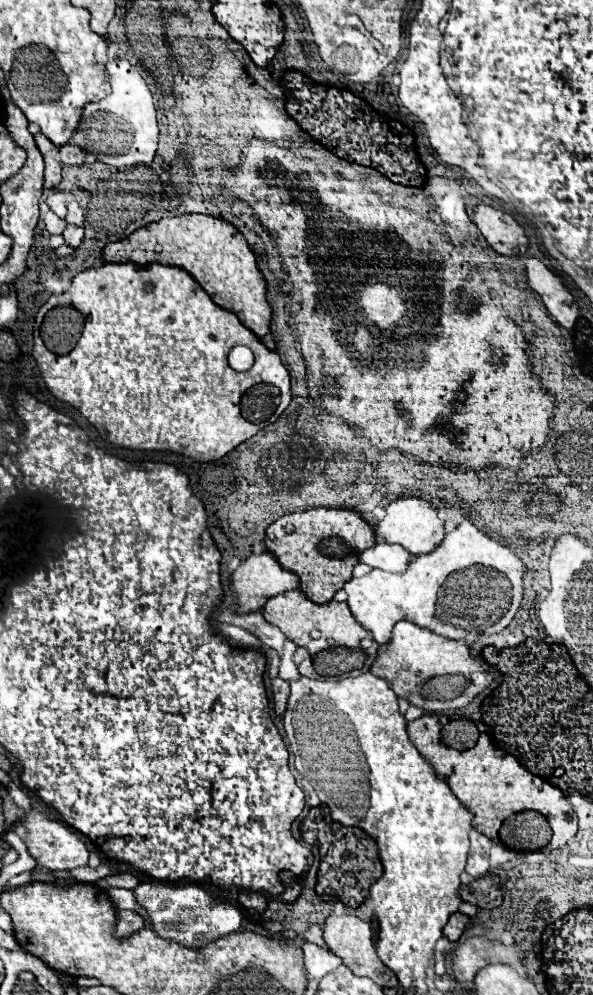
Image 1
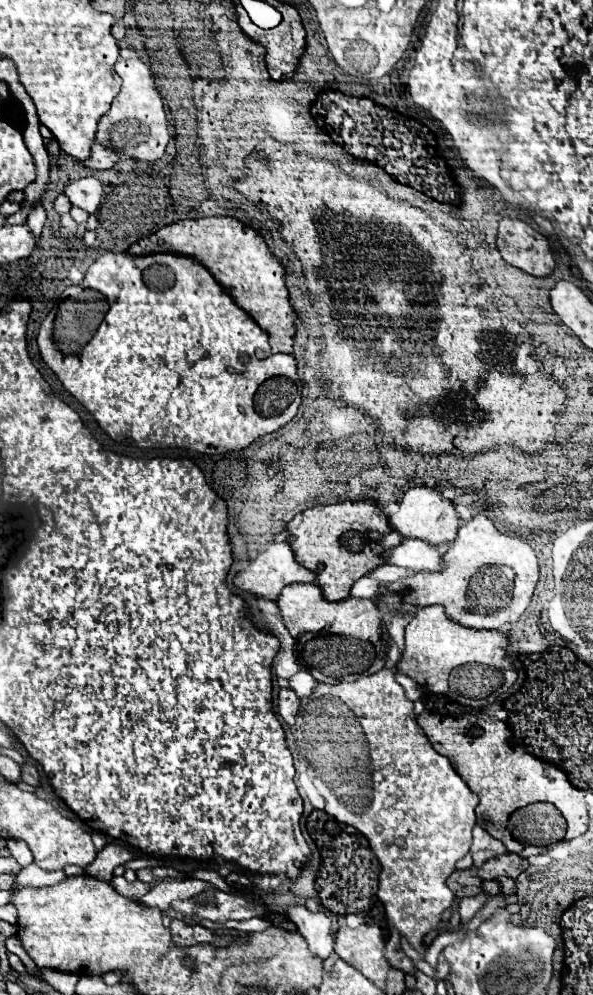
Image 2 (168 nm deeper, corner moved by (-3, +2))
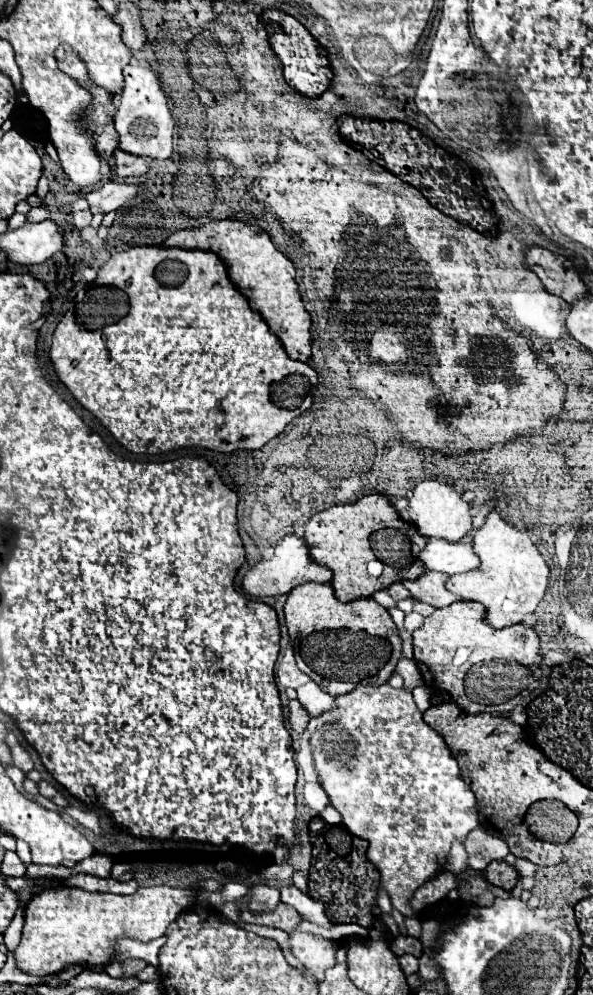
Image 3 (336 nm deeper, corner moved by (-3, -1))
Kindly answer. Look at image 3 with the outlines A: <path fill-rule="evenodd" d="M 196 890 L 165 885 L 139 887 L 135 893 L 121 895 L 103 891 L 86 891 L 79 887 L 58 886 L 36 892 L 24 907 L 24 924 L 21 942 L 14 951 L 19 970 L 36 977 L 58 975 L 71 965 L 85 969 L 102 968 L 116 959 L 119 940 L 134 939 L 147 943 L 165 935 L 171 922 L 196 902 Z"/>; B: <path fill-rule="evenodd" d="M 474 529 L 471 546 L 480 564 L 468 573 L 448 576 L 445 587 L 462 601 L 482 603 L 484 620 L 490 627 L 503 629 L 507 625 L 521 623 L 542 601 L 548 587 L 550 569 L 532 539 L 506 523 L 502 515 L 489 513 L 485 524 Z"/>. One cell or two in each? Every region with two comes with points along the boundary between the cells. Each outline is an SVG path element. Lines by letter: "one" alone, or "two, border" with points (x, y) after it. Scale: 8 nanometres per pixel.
A: one
B: one

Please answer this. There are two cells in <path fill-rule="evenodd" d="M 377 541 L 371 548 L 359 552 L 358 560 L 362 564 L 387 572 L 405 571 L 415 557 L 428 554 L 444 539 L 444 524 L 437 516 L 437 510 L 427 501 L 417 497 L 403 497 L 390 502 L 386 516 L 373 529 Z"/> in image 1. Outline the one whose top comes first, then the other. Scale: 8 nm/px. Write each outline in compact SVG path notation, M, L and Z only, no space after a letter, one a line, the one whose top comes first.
M403 497L390 502L390 506L386 508L386 516L373 530L378 540L402 546L415 557L432 552L444 539L444 524L438 518L437 510L428 505L427 501L417 497Z
M377 540L371 548L361 550L358 556L362 564L392 573L405 571L405 567L408 567L409 562L413 559L415 556L409 554L402 546L381 540Z

